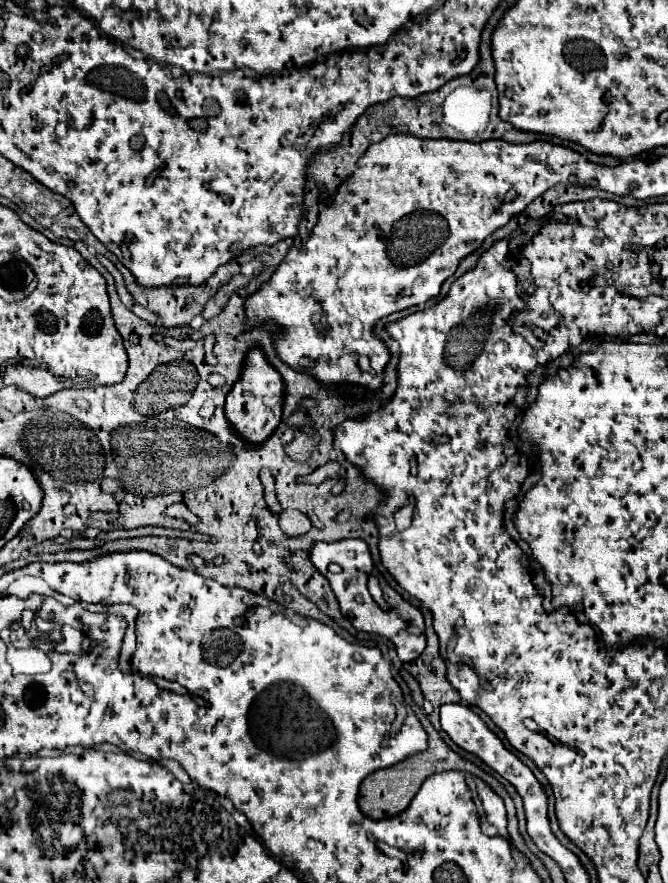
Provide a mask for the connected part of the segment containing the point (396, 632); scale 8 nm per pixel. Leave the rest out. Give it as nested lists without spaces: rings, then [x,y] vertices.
[[[342,539],[342,541],[334,541],[334,543],[324,543],[324,541],[318,541],[312,545],[310,549],[310,561],[314,563],[316,569],[320,569],[324,575],[328,573],[326,571],[326,565],[330,561],[342,565],[342,573],[340,573],[340,587],[338,587],[338,603],[340,603],[340,611],[350,619],[350,623],[358,629],[358,631],[368,631],[368,633],[376,633],[376,635],[382,635],[386,639],[390,639],[396,649],[398,649],[398,657],[400,661],[414,661],[426,647],[426,635],[424,635],[424,619],[422,619],[422,613],[414,607],[408,607],[406,605],[402,607],[402,599],[398,599],[398,593],[394,593],[390,587],[384,589],[384,597],[390,605],[390,609],[382,609],[374,597],[370,595],[368,591],[368,575],[372,573],[374,569],[374,563],[372,563],[372,557],[370,557],[370,551],[368,551],[368,545],[360,539]]]

